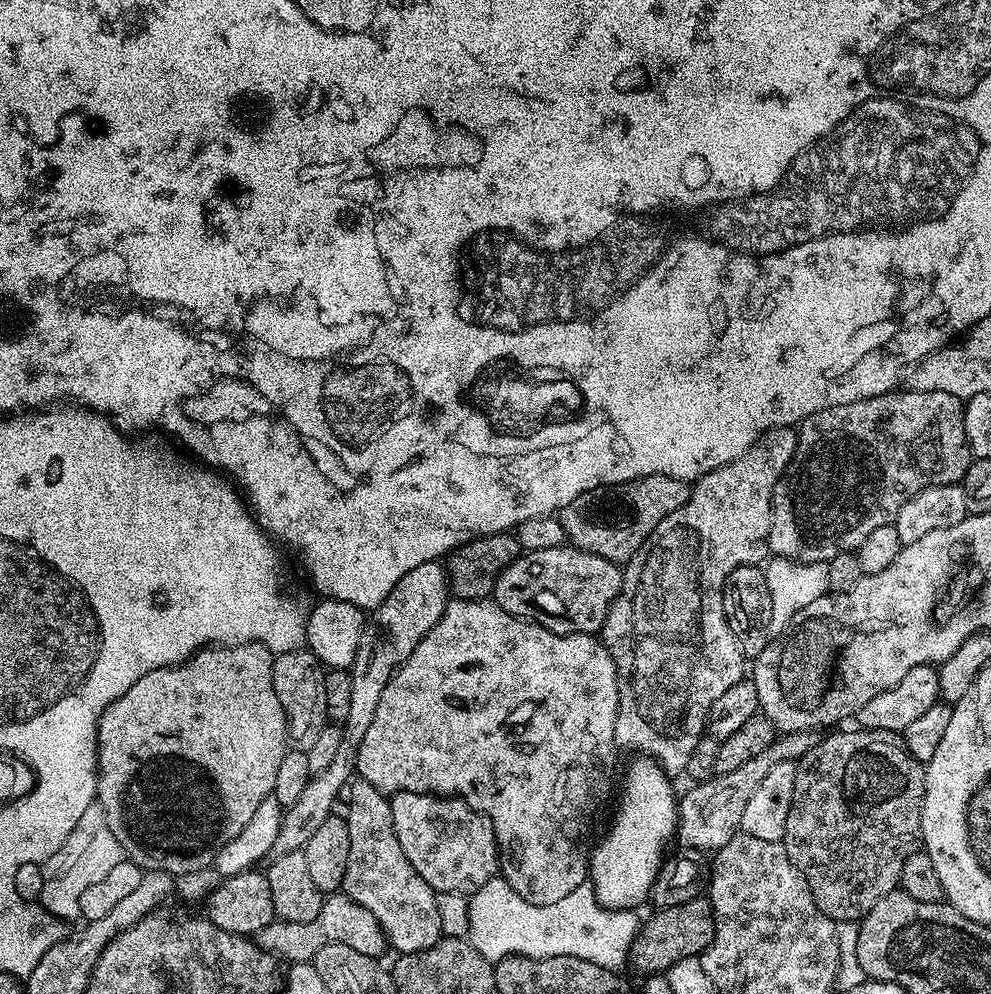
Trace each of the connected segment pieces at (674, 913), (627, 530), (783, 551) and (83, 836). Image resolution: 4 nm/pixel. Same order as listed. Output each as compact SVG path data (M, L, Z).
M703 895L690 902L682 902L682 906L670 906L655 914L657 916L643 921L628 955L628 964L640 972L646 972L644 974L664 974L678 962L699 958L714 938L712 902Z
M642 476L625 484L596 488L560 509L558 518L571 547L598 554L615 564L623 565L650 538L650 534L674 510L692 497L689 481L669 476Z
M893 390L881 396L850 402L844 406L823 408L800 421L792 461L788 463L788 468L784 475L780 477L780 481L777 482L772 495L772 521L770 522L770 534L768 535L768 550L773 557L801 564L824 564L833 560L840 552L859 548L862 542L866 542L866 538L873 530L878 530L878 526L893 523L898 510L902 506L906 506L906 502L910 502L910 498L914 498L914 494L918 494L930 486L958 484L963 481L966 470L972 465L974 459L966 438L966 426L964 425L965 401L959 396L946 394L945 392L900 391Z
M99 803L90 805L86 814L78 818L78 826L70 830L70 838L66 838L60 849L44 861L39 907L45 908L51 916L57 916L59 920L79 921L82 893L89 886L97 884L109 870L114 870L114 866L118 866L118 862L124 859L126 857L122 850L122 842L114 838L114 830L110 830L109 824L106 823L106 814L102 814Z

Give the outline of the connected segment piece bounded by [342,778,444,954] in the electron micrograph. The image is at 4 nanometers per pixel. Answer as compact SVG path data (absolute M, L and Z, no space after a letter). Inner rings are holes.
M359 778L352 780L354 794L350 804L350 816L347 820L350 830L350 862L346 862L346 878L342 889L343 895L349 896L358 906L362 906L374 914L374 918L384 931L384 939L389 945L397 948L397 953L425 952L434 947L442 939L440 932L444 928L442 909L436 901L437 892L429 886L410 866L406 854L402 854L402 846L398 836L394 834L394 822L390 814L390 800L385 793L379 792L370 782Z

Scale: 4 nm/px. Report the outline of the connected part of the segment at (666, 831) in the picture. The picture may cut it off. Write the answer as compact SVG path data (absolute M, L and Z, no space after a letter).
M636 758L624 776L624 797L620 800L620 809L616 812L616 821L612 829L600 840L600 845L590 852L590 883L598 902L604 908L639 909L643 900L652 895L652 887L660 866L666 859L664 851L668 843L676 836L676 818L678 815L678 792L672 789L669 773L665 772L651 758Z

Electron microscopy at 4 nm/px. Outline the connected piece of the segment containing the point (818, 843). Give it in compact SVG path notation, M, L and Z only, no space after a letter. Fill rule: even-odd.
M866 728L866 729L863 729L863 730L855 730L855 731L856 731L856 732L836 732L836 731L833 731L833 732L832 732L832 733L831 733L831 734L828 734L828 735L832 735L832 734L833 734L833 736L828 736L828 737L826 737L826 738L825 738L825 740L824 740L824 737L823 737L823 739L821 739L821 740L820 740L820 741L819 741L819 742L817 742L817 744L815 744L815 745L814 745L814 747L813 747L813 748L812 748L812 749L811 749L811 750L809 750L809 751L808 751L808 753L806 753L806 755L805 755L805 756L801 756L801 757L799 757L799 760L798 760L798 763L797 763L797 764L796 764L796 781L795 781L795 782L794 782L794 802L793 802L793 803L792 803L792 805L791 805L791 806L790 806L790 814L789 814L789 815L788 815L788 817L787 817L787 818L786 818L786 830L785 830L785 831L784 831L784 838L783 838L783 841L782 841L782 843L783 843L783 846L784 846L784 849L785 849L785 850L786 850L786 854L787 854L787 855L788 855L788 857L789 857L789 858L790 858L790 862L791 862L791 863L792 863L792 865L794 865L794 866L795 866L795 867L796 867L796 870L797 870L797 872L799 872L799 874L800 874L800 876L801 876L801 877L802 877L802 878L803 878L803 880L804 880L804 881L805 881L805 882L806 882L806 886L807 886L807 887L808 887L808 889L809 889L809 890L810 890L810 894L811 894L811 895L812 895L812 897L813 897L813 898L814 898L814 902L818 902L818 908L819 908L819 909L820 909L820 910L822 910L822 912L823 912L823 913L824 913L824 914L826 914L826 916L827 916L827 917L830 917L830 918L831 918L831 920L834 920L834 921L836 921L836 922L837 922L837 923L839 923L839 922L858 922L858 921L860 921L860 920L862 920L862 919L863 919L863 918L864 918L864 916L865 916L865 914L867 914L867 913L869 913L869 912L870 912L870 910L874 910L874 906L878 906L878 902L879 902L879 901L880 901L880 900L881 900L881 899L882 899L882 898L886 898L886 894L890 894L890 893L891 893L891 892L894 892L894 891L897 891L897 888L898 888L898 885L899 885L899 883L900 883L900 875L901 875L901 874L902 874L902 866L903 866L903 865L904 865L904 863L905 863L905 862L906 862L906 858L910 858L910 854L914 854L914 853L915 853L915 852L916 852L916 851L918 851L918 845L919 845L919 844L920 844L920 843L921 843L921 840L922 840L922 837L921 837L921 835L920 835L920 827L921 827L921 826L922 826L922 806L923 806L923 805L924 805L924 774L925 774L925 771L926 771L926 768L925 768L925 765L922 765L922 764L919 764L919 763L918 763L918 762L917 762L917 760L916 760L916 759L914 759L914 758L913 758L913 756L912 756L912 755L911 755L911 754L909 754L909 752L908 752L908 747L906 747L906 745L904 745L904 742L903 742L903 739L902 739L902 736L901 736L901 733L899 733L899 732L883 732L883 731L882 731L882 730L870 730L870 729L869 729L869 728Z

